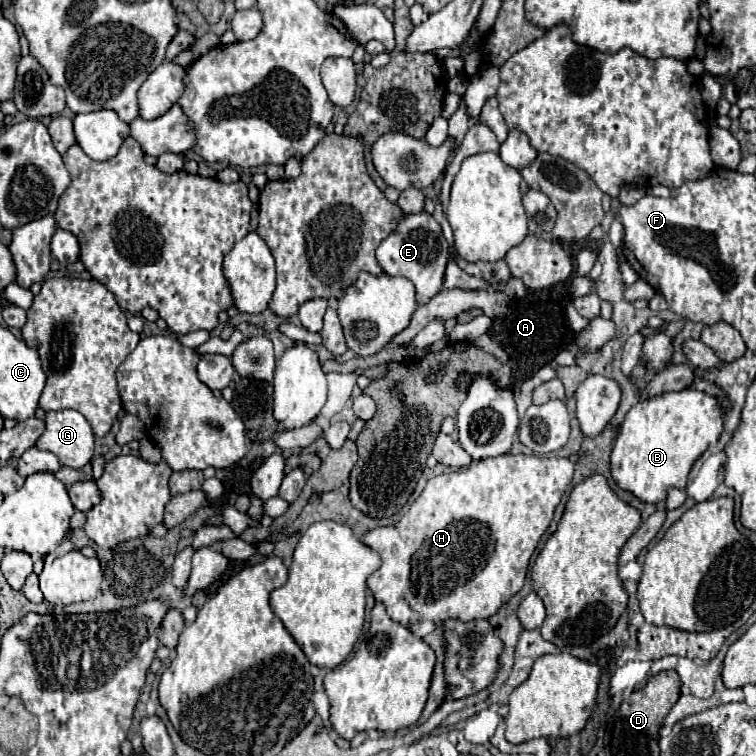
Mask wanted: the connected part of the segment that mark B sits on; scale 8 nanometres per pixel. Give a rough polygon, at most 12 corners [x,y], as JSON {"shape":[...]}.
{"shape":[[683,389],[629,409],[613,479],[645,503],[685,489],[723,433],[719,399]]}

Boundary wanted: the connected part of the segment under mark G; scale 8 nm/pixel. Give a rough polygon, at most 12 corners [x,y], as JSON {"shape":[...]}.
{"shape":[[49,411],[35,447],[63,467],[93,457],[95,435],[79,411]]}

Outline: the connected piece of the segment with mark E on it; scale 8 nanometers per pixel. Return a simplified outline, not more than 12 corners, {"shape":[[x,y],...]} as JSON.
{"shape":[[425,211],[377,247],[387,275],[425,305],[443,287],[449,243]]}

